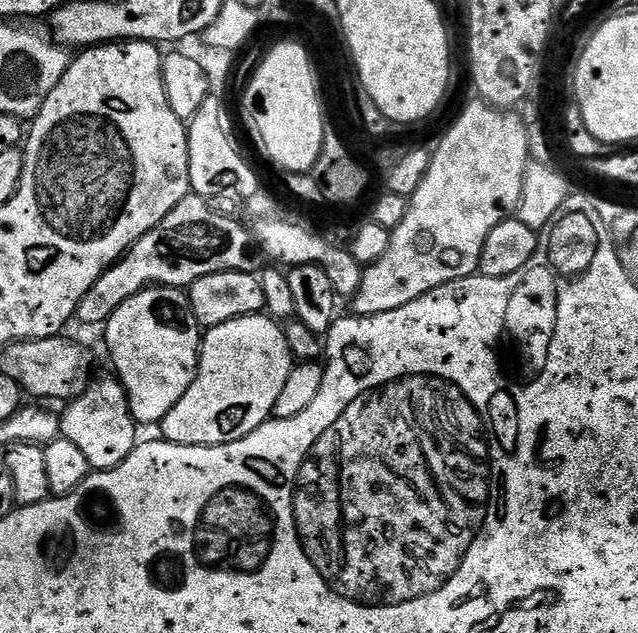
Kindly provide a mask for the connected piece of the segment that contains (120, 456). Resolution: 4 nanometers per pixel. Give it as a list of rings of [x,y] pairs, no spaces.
[[[112,375],[109,376],[103,377],[102,380],[90,379],[89,385],[83,390],[83,394],[68,401],[64,405],[65,413],[62,411],[59,416],[61,435],[67,438],[67,442],[75,442],[75,446],[79,446],[80,452],[86,456],[90,469],[93,470],[104,470],[119,466],[134,452],[139,443],[139,437],[137,437],[139,425],[129,409],[129,399],[125,393],[125,388],[120,380]]]

